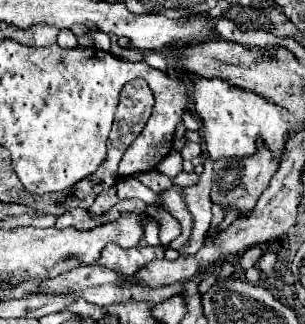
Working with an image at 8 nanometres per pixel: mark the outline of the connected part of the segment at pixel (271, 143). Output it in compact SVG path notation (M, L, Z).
M191 76L191 80L193 80L195 114L203 120L203 140L213 160L231 158L231 156L239 156L239 158L253 156L257 150L257 142L263 142L273 152L275 160L281 158L289 134L289 126L283 118L281 108L269 104L267 100L261 100L253 92L233 88L225 80L217 80L217 78L209 80L199 76Z

